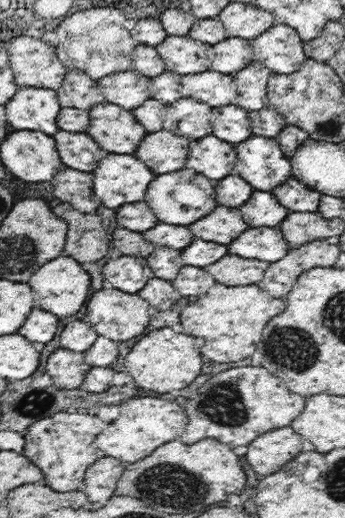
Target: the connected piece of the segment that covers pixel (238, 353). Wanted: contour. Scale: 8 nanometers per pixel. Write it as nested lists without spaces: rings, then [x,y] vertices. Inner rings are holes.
[[[258,285],[216,286],[199,297],[189,298],[189,303],[180,313],[184,334],[200,336],[206,340],[202,354],[218,362],[238,362],[256,352],[256,342],[260,340],[263,328],[274,316],[286,310],[286,299],[274,298],[266,294]]]

